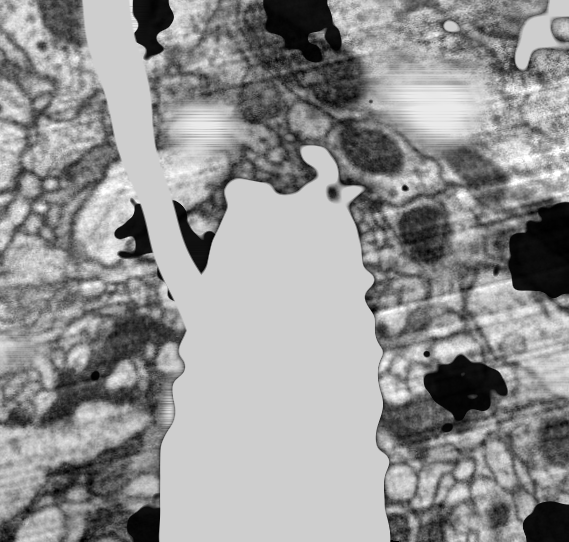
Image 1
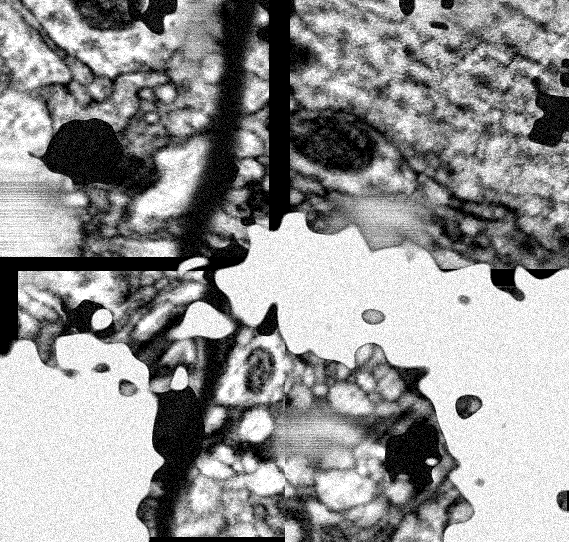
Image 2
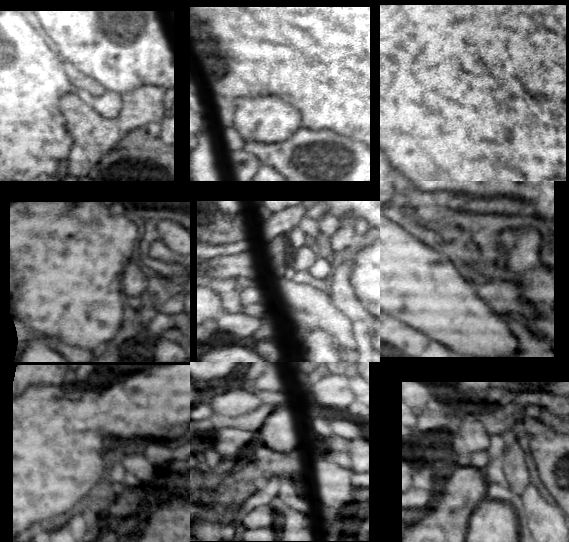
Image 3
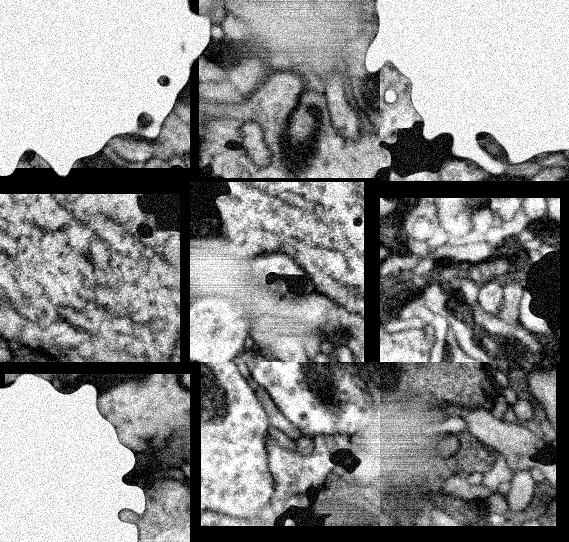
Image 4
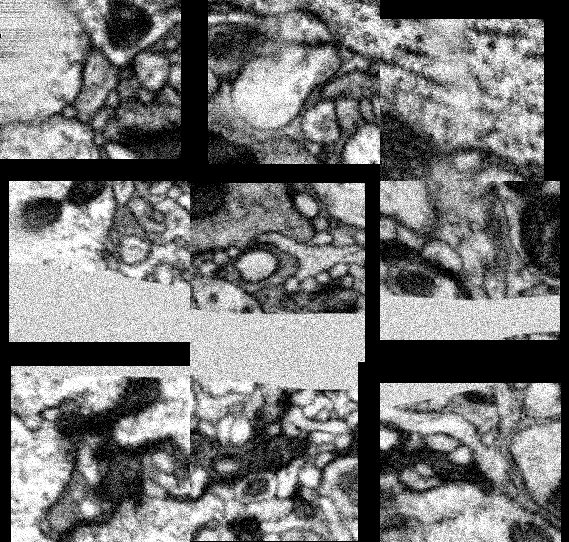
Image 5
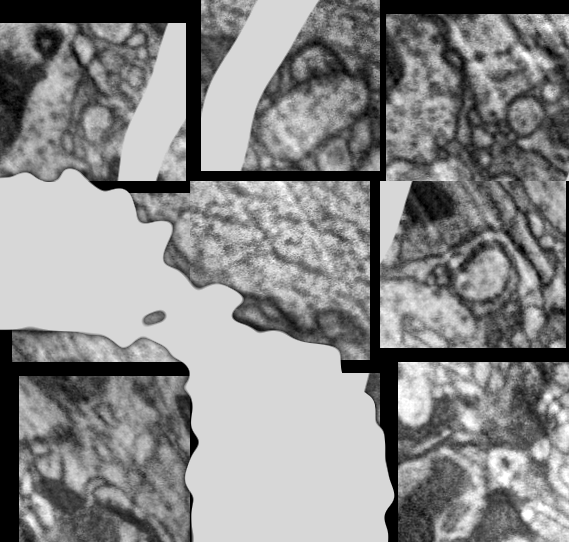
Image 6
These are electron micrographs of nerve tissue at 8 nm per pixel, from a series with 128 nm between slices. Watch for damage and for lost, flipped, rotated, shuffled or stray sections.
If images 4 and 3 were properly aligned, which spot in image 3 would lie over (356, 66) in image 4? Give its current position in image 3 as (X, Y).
(548, 454)

